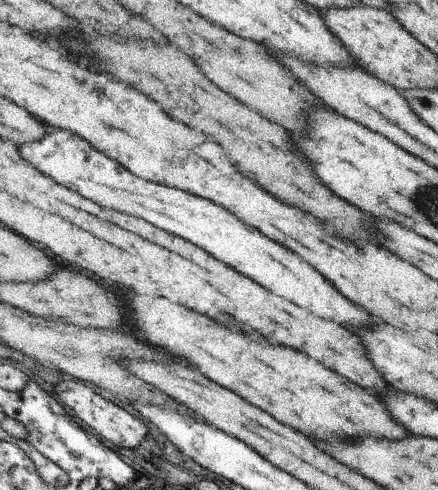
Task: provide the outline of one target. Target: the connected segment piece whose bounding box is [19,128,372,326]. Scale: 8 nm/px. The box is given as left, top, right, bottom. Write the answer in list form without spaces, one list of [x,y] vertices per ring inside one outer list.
[[[49,129],[42,140],[24,144],[19,151],[26,162],[30,162],[34,168],[42,168],[48,176],[54,176],[58,184],[66,184],[68,188],[74,188],[74,192],[82,192],[82,196],[106,208],[142,216],[158,228],[205,249],[244,276],[258,280],[258,284],[270,288],[270,292],[278,292],[278,296],[294,300],[294,304],[302,304],[302,308],[310,308],[322,318],[330,318],[342,326],[364,326],[372,322],[364,310],[348,302],[342,292],[336,292],[337,288],[330,284],[330,280],[326,280],[316,268],[312,268],[302,256],[298,256],[290,248],[274,244],[270,237],[266,238],[256,228],[242,224],[218,203],[214,204],[202,196],[137,177],[118,164],[118,161],[106,156],[89,141],[72,132]]]

